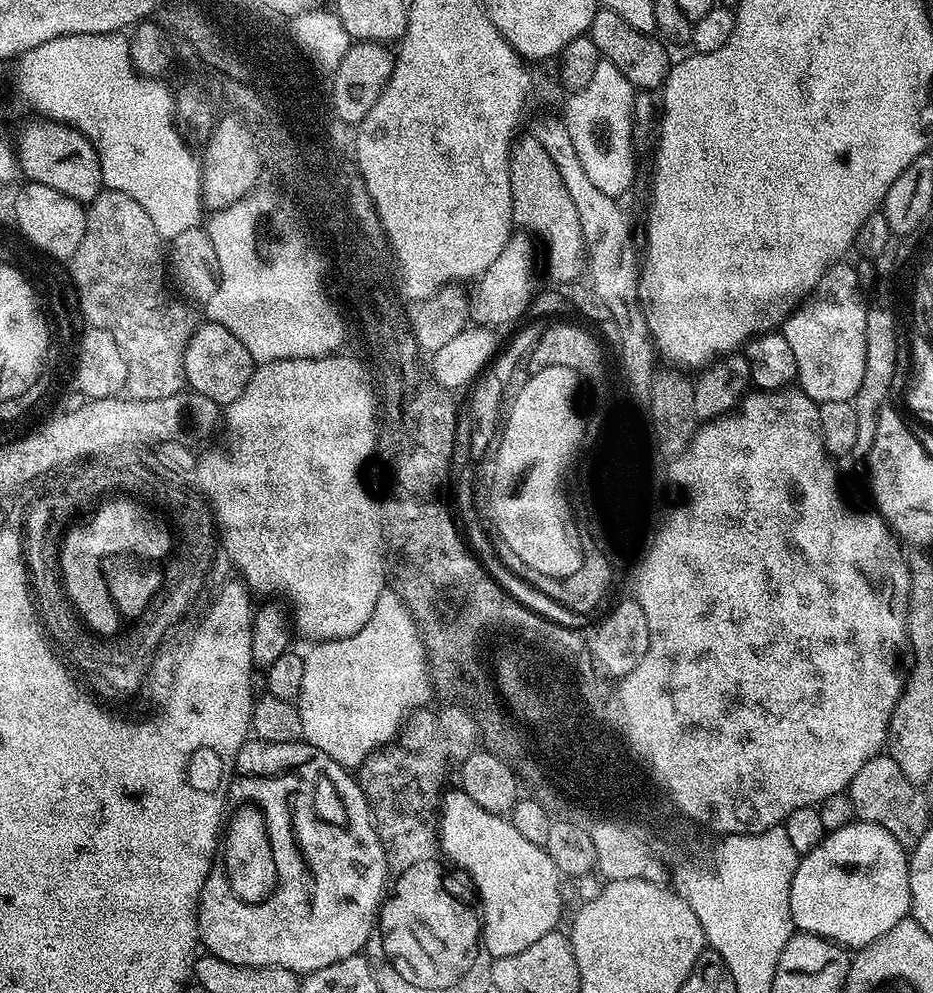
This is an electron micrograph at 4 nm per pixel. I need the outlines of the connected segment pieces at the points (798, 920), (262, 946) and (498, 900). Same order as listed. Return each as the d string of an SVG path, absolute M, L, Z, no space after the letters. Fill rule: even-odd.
M853 822L827 833L814 850L803 853L796 865L790 886L790 914L793 925L801 933L823 936L833 944L848 950L865 948L890 926L905 919L912 906L912 891L908 881L909 853L882 826Z
M255 738L245 740L243 746L238 750L234 772L239 779L241 776L244 780L257 780L256 788L260 791L258 804L261 809L269 810L268 808L274 807L275 804L280 807L280 824L284 827L284 833L281 834L280 840L278 836L278 844L279 847L280 844L284 847L284 853L281 851L278 856L278 883L275 892L268 899L263 900L261 904L247 904L232 893L232 887L228 885L228 877L224 875L223 871L212 871L202 886L200 905L196 911L196 931L199 943L203 947L205 944L208 947L205 949L211 955L222 958L226 962L254 966L255 968L278 966L297 974L317 972L334 962L342 962L346 958L363 953L369 947L370 941L368 939L371 936L373 939L374 929L378 924L378 913L386 895L390 869L384 857L384 846L380 843L380 836L376 833L376 821L372 818L372 808L360 788L359 779L349 769L334 762L334 758L330 758L330 754L322 754L322 750L318 750L318 746L310 746L307 742L287 744L286 742L266 742Z
M462 790L455 791L445 791L442 797L438 829L439 847L445 857L448 855L458 867L465 868L472 875L472 880L480 891L483 951L488 951L489 957L492 958L518 954L518 950L526 950L526 946L538 942L538 938L557 931L559 924L556 923L560 920L562 906L562 874L554 866L547 850L527 838L522 838L522 834L514 830L511 819L482 810L482 806L478 806L478 802L470 798L470 794Z

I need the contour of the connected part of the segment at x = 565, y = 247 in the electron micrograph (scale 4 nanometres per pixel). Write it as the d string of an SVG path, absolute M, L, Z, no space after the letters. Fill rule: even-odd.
M528 134L515 141L512 151L508 153L508 173L510 174L510 194L512 195L513 225L530 228L544 238L548 247L548 272L560 284L568 284L580 276L580 271L586 268L586 245L582 226L578 222L578 210L574 210L574 202L570 202L570 194L562 182L561 175L554 166L552 159L546 154L534 134Z

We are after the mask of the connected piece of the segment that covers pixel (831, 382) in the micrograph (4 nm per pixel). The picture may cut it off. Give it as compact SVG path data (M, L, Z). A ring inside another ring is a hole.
M841 262L820 279L818 286L808 293L803 303L782 325L782 334L786 342L790 342L790 350L794 350L798 387L817 405L851 401L862 383L862 374L866 369L866 318L870 308L868 304L864 305L860 293L862 287L855 267L851 263Z

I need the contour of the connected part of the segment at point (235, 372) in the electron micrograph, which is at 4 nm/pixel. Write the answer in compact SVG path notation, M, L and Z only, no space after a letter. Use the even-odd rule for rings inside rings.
M204 322L192 333L184 351L184 378L187 387L193 392L210 398L214 403L227 406L233 404L246 390L254 371L254 361L250 350L234 338L221 324Z

